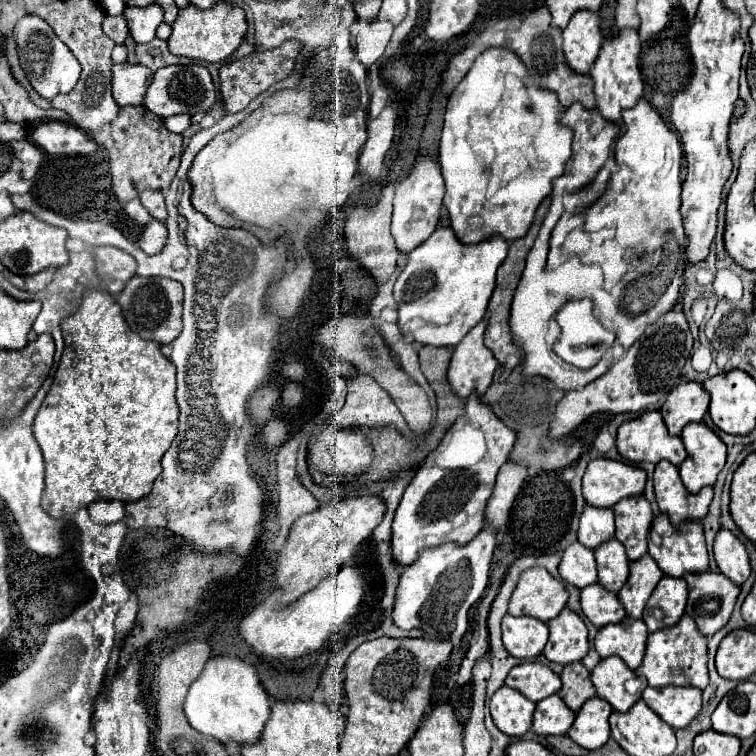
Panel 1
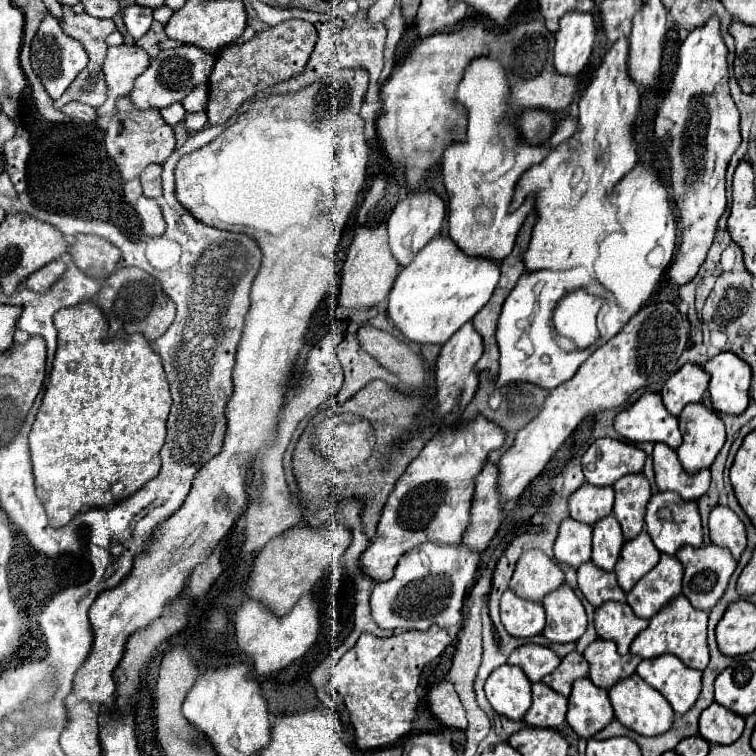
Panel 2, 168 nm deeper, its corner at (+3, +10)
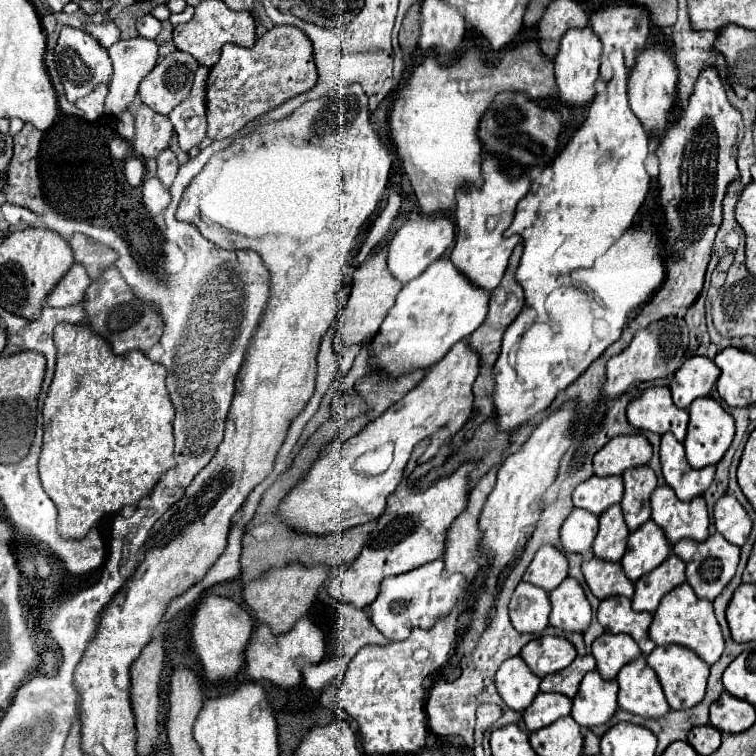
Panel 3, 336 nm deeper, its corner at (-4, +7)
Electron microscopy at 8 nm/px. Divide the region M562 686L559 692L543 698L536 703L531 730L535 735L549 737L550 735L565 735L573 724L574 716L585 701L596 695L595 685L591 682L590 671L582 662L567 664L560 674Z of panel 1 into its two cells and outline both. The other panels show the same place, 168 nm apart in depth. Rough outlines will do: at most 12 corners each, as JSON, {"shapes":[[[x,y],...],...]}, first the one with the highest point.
{"shapes":[[[582,662],[567,664],[556,694],[573,712],[596,695]],[[555,693],[536,703],[535,735],[565,735],[573,712]]]}

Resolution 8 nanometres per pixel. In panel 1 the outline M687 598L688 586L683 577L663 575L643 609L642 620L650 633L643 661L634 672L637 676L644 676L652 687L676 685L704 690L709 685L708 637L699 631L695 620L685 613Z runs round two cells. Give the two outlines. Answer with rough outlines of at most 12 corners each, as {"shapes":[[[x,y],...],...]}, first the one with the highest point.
{"shapes":[[[663,575],[643,609],[650,633],[685,613],[683,577]],[[684,613],[649,633],[634,672],[655,688],[704,690],[707,638]]]}

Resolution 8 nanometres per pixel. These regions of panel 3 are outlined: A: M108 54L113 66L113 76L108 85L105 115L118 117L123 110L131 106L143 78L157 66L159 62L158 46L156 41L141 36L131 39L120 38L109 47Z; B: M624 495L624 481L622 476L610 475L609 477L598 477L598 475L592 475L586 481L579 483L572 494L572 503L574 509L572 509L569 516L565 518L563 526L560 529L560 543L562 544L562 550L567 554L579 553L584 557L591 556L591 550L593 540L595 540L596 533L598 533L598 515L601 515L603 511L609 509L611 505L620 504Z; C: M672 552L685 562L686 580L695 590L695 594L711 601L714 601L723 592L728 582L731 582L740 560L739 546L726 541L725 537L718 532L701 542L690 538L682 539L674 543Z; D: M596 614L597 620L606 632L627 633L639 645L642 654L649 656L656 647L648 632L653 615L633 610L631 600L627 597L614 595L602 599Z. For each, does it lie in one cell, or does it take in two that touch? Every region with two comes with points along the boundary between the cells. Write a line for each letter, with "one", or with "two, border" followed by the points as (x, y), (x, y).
A: one
B: two, border (574, 508), (586, 508), (597, 516)
C: one
D: one

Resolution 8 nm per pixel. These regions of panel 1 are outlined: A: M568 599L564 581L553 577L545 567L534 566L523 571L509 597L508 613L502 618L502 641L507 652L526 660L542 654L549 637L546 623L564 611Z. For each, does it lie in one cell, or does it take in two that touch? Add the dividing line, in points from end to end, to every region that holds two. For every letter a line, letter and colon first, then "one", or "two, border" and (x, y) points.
A: two, border (508, 613), (537, 617), (546, 622)

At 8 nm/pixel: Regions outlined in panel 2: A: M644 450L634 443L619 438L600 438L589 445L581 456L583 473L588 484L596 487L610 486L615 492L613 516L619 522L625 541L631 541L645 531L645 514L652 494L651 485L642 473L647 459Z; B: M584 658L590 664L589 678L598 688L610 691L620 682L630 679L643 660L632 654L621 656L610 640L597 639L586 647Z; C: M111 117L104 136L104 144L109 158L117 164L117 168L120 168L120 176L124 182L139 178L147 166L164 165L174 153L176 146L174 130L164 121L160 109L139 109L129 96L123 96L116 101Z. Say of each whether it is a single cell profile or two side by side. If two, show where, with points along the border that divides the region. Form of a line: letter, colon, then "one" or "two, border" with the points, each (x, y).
A: two, border (641, 473), (627, 473), (620, 477), (612, 486)
B: one
C: one

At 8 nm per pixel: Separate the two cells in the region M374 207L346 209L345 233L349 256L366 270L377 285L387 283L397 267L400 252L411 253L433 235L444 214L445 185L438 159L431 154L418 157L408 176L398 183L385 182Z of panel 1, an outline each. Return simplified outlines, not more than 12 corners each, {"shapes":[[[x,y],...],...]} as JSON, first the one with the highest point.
{"shapes":[[[418,157],[396,183],[390,230],[399,252],[433,235],[444,214],[438,159]],[[396,183],[374,207],[346,209],[349,256],[377,285],[399,250],[390,226]]]}

